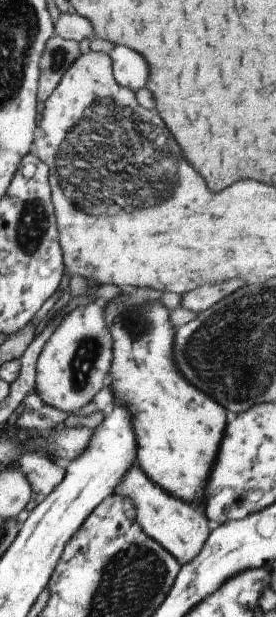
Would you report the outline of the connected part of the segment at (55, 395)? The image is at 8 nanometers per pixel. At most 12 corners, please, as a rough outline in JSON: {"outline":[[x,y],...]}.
{"outline":[[105,304],[67,314],[36,364],[39,398],[77,414],[106,385]]}

